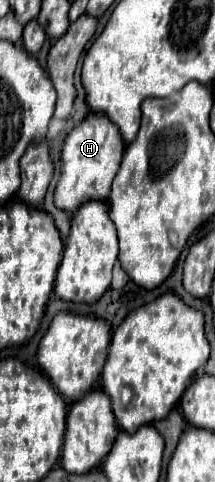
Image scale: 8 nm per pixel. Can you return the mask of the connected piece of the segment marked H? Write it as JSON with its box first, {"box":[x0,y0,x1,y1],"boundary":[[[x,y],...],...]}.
{"box":[55,114,125,214],"boundary":[[[89,114],[63,140],[61,172],[55,186],[55,206],[67,214],[73,214],[77,208],[81,208],[81,204],[85,204],[85,200],[107,200],[123,150],[125,144],[115,124],[101,114]]]}

